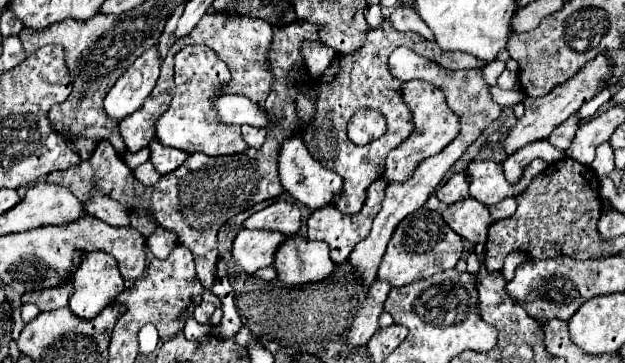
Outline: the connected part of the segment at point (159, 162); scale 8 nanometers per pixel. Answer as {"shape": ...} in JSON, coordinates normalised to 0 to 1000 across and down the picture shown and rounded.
{"shape":[[[251,380],[242,386],[238,413],[242,413],[242,435],[238,435],[238,441],[242,441],[242,452],[248,457],[248,468],[251,468],[254,479],[267,479],[267,474],[286,463],[286,457],[296,446],[296,435],[302,430],[302,424],[293,419],[293,413],[267,408],[267,402],[254,397]]]}

